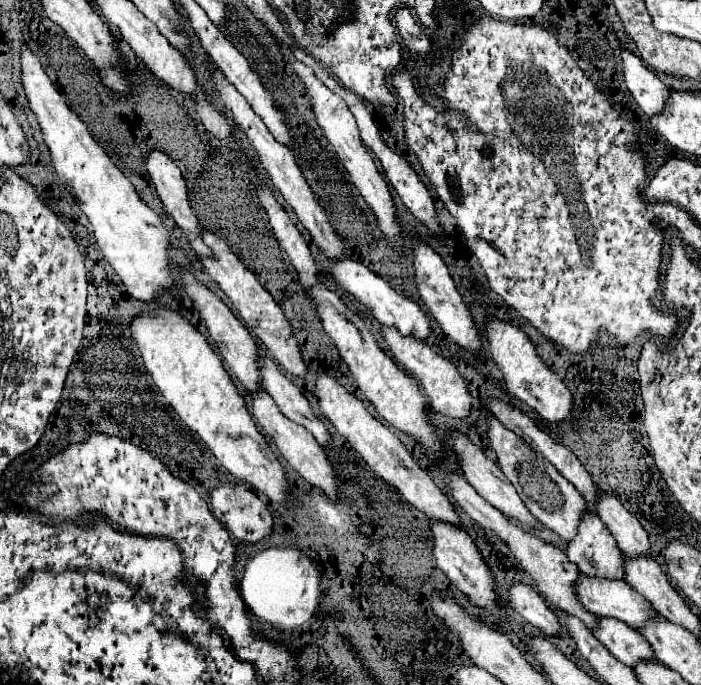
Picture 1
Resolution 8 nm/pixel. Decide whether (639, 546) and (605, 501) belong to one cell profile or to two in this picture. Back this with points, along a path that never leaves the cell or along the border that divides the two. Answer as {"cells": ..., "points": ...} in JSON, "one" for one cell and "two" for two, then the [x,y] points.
{"cells":"one","points":[[637,546]]}

